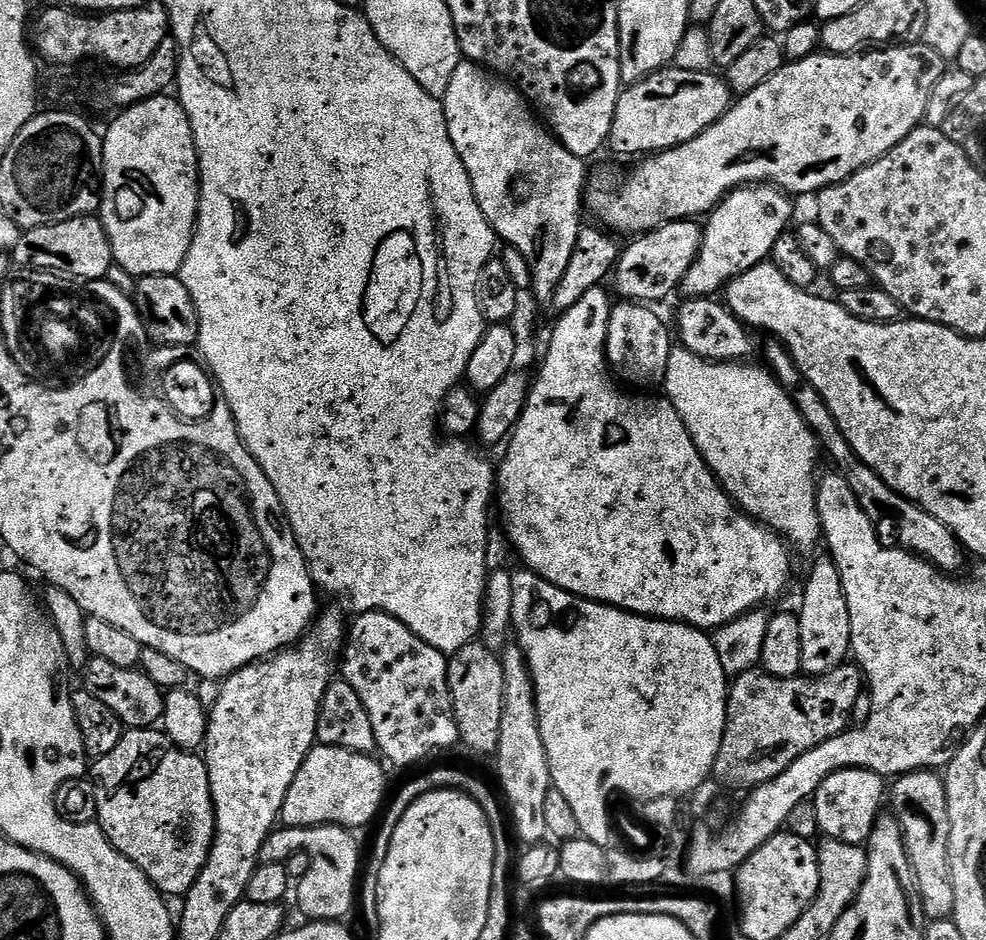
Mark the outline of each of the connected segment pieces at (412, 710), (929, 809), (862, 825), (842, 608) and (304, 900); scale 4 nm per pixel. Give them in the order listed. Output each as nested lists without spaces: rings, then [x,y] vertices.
[[[362,612],[355,619],[353,624],[351,621],[344,641],[342,679],[354,688],[370,716],[379,755],[389,765],[392,763],[400,768],[408,768],[443,748],[457,747],[460,744],[460,731],[456,725],[448,685],[449,657],[430,646],[430,642],[422,642],[418,634],[411,632],[390,614]]]
[[[921,770],[895,777],[890,788],[891,815],[896,817],[902,830],[904,845],[914,870],[916,889],[920,891],[924,915],[929,921],[951,920],[954,910],[954,882],[950,870],[950,818],[948,795],[943,779],[935,771]]]
[[[843,768],[830,774],[830,778],[826,778],[826,782],[822,782],[822,786],[818,786],[814,797],[816,824],[824,831],[823,835],[829,840],[861,846],[867,845],[874,826],[882,815],[880,803],[883,800],[885,803],[885,777],[874,774],[865,768]]]
[[[821,554],[808,572],[804,593],[798,607],[802,626],[802,666],[806,676],[824,676],[849,659],[852,650],[850,638],[850,610],[846,606],[846,594],[842,590],[842,578],[832,557]]]
[[[336,825],[314,828],[279,827],[262,842],[260,864],[284,864],[296,852],[305,852],[310,858],[310,870],[305,879],[297,881],[294,896],[304,918],[312,922],[338,922],[351,910],[354,902],[354,886],[358,884],[362,866],[355,836],[349,829]]]

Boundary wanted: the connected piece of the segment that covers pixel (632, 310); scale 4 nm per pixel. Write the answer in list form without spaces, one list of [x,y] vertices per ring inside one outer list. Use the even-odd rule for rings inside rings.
[[[616,302],[612,306],[606,338],[608,367],[617,377],[620,375],[626,383],[633,384],[636,390],[659,389],[666,378],[666,366],[670,366],[674,336],[670,328],[668,333],[663,318],[656,310],[639,302]]]

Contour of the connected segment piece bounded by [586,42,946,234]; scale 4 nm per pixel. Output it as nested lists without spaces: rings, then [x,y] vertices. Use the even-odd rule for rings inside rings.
[[[923,42],[889,46],[883,50],[861,50],[851,56],[817,54],[785,63],[784,68],[778,70],[778,74],[774,74],[774,78],[762,82],[762,86],[758,86],[758,90],[750,90],[750,94],[739,97],[729,108],[728,113],[718,122],[711,124],[702,134],[698,134],[698,138],[690,138],[690,142],[686,142],[682,146],[668,148],[664,152],[657,152],[641,159],[637,163],[641,164],[624,181],[620,181],[612,172],[600,172],[593,180],[591,177],[586,184],[587,211],[589,208],[601,220],[597,221],[613,233],[632,232],[631,234],[643,234],[653,232],[654,229],[659,228],[662,224],[667,224],[670,220],[691,220],[707,217],[708,213],[717,208],[720,201],[728,193],[733,192],[735,188],[746,188],[753,184],[771,184],[793,197],[808,195],[811,197],[813,194],[819,194],[823,188],[829,188],[831,184],[837,184],[846,178],[850,178],[858,170],[862,170],[868,164],[882,158],[887,152],[894,150],[894,146],[898,146],[898,142],[902,142],[902,138],[906,138],[914,129],[921,127],[926,114],[926,106],[930,102],[930,94],[934,90],[938,78],[942,78],[945,71],[945,60],[929,44]]]

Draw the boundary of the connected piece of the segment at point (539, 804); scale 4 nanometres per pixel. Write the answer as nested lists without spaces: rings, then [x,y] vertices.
[[[508,646],[500,656],[500,661],[506,678],[506,694],[502,710],[502,734],[498,750],[494,754],[496,776],[500,779],[498,788],[506,805],[515,839],[517,836],[524,846],[543,844],[549,839],[544,820],[544,800],[552,788],[552,775],[546,758],[546,746],[542,746],[536,713],[536,691],[532,685],[532,675],[528,672],[528,664],[524,661],[524,651],[518,646]]]

